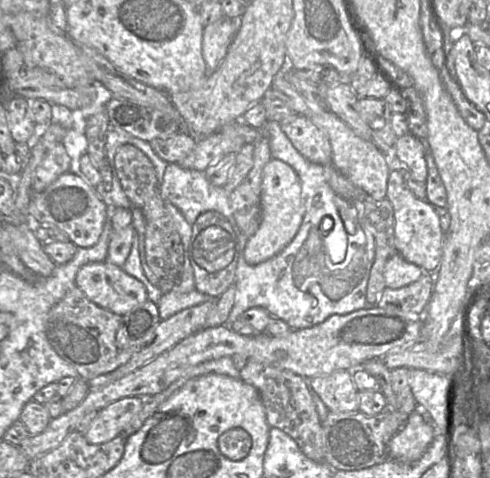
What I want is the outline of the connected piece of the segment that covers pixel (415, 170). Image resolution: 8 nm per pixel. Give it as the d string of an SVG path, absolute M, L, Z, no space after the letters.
M410 133L398 137L394 144L397 158L410 170L411 179L425 182L427 179L427 162L422 142Z

